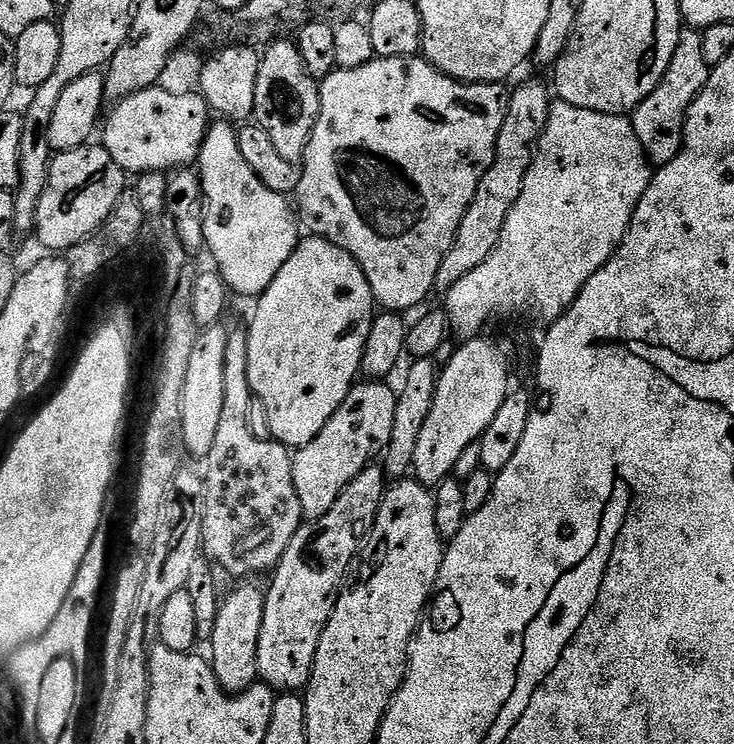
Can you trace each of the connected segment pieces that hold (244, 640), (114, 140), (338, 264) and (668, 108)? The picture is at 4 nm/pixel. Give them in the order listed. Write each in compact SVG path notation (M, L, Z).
M240 582L220 601L218 622L214 622L210 663L216 684L229 694L244 692L258 680L258 634L262 634L265 589L256 582Z
M153 86L115 101L111 108L102 124L102 147L124 173L168 173L172 169L187 169L199 161L202 142L210 127L210 109L203 96L170 94Z
M304 238L255 304L252 325L246 328L252 394L261 399L265 407L271 439L295 450L318 438L322 426L326 426L334 410L346 402L353 384L361 375L362 354L374 319L370 282L366 282L366 274L346 250L334 246L329 240Z
M691 26L681 27L678 34L678 46L674 46L674 58L670 58L670 66L666 66L666 74L654 86L654 90L646 99L638 105L636 111L631 113L630 119L634 126L634 134L638 134L638 142L642 142L642 150L652 161L653 165L663 166L674 162L674 158L680 155L680 148L684 144L684 123L688 117L688 111L693 102L702 94L702 90L708 81L710 66L706 62L702 50L702 38L700 32Z

